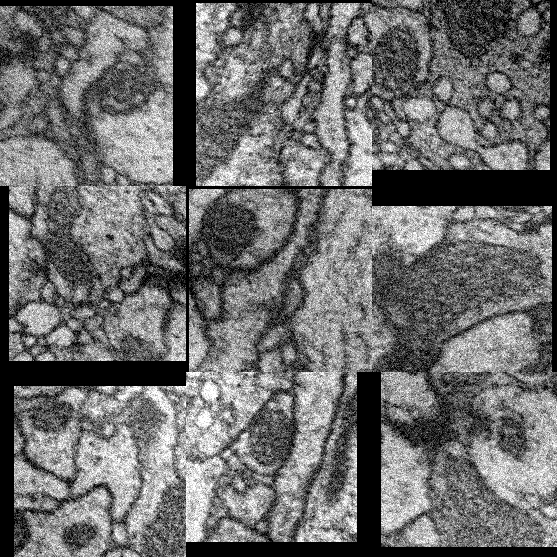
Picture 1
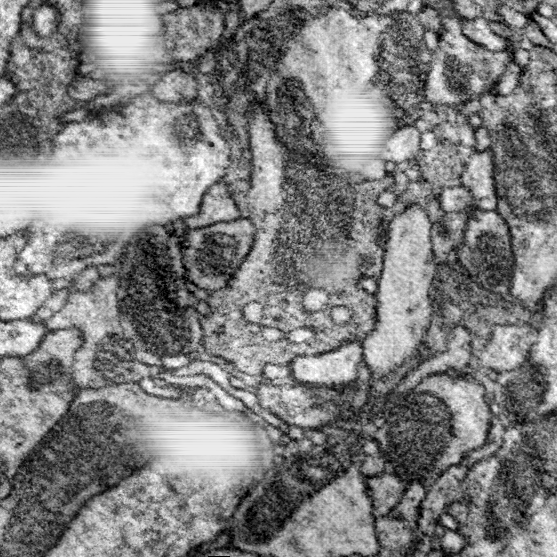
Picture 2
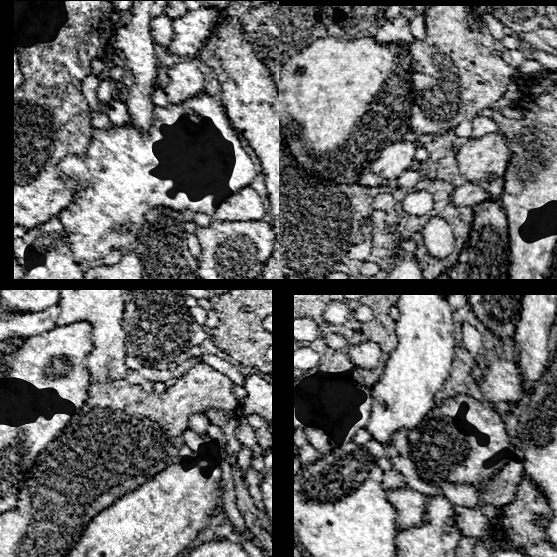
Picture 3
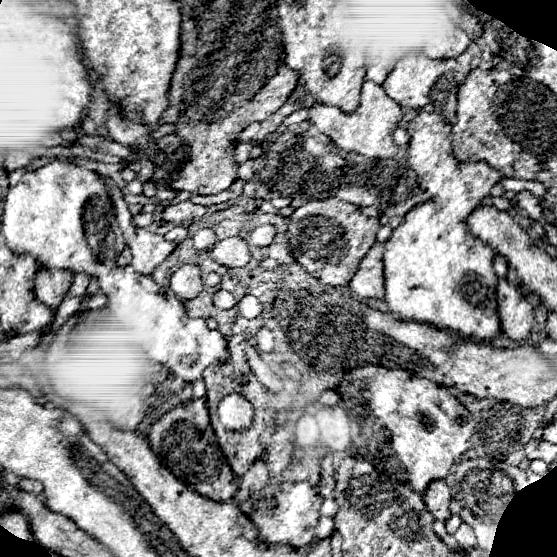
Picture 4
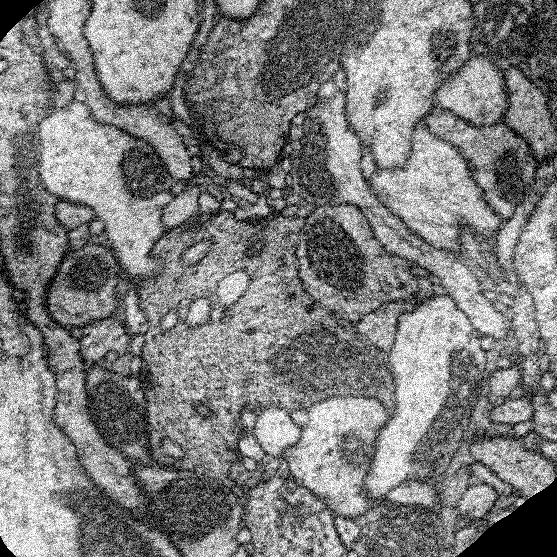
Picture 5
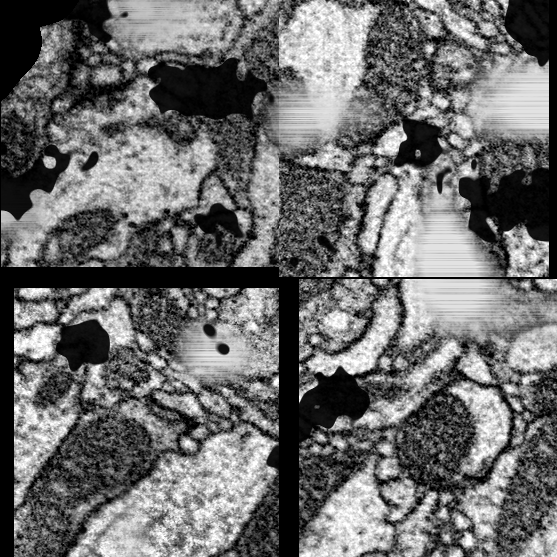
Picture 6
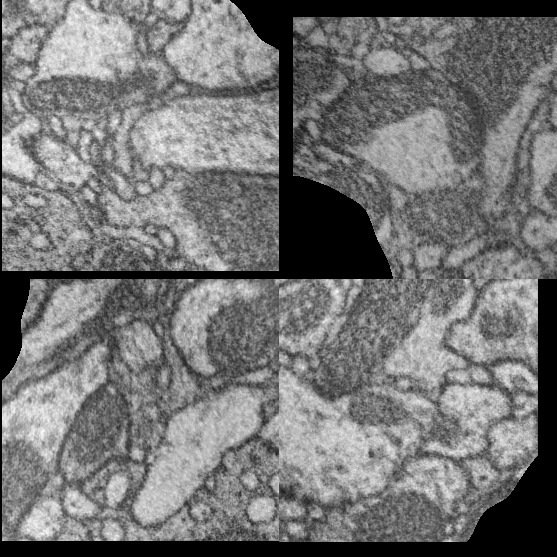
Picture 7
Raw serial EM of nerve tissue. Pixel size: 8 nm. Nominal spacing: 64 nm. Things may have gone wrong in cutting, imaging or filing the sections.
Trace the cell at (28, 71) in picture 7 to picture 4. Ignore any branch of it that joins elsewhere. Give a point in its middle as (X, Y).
(80, 285)

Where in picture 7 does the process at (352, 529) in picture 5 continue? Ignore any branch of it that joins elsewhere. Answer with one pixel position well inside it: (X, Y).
(328, 152)

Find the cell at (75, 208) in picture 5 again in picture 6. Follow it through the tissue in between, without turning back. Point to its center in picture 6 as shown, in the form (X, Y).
(402, 494)

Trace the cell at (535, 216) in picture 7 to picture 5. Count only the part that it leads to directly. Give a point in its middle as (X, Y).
(501, 381)

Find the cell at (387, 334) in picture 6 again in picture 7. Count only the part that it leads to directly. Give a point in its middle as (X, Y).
(8, 153)

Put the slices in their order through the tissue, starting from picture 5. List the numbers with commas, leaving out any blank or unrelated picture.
5, 1, 4, 3, 7, 2, 6

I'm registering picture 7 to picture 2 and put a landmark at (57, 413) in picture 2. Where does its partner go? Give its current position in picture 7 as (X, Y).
(518, 280)

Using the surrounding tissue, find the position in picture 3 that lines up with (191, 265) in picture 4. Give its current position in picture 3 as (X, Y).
(344, 358)

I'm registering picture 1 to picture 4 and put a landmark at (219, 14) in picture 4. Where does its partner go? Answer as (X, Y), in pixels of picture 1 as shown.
(427, 315)

